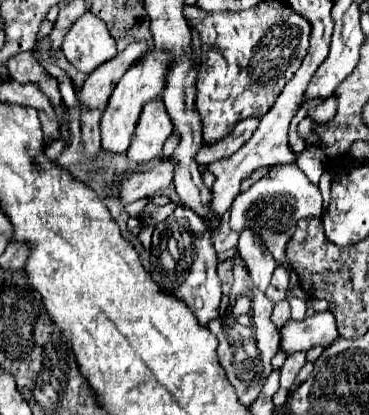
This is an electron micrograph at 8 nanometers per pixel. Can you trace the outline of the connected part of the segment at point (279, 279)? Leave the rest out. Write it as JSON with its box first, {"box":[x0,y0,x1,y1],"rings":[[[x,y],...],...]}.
{"box":[271,266,289,290],"rings":[[[277,266],[275,272],[273,272],[273,278],[271,278],[271,286],[279,288],[279,290],[287,290],[287,284],[289,284],[287,270],[283,266]]]}

